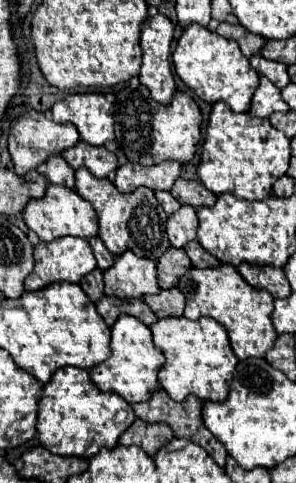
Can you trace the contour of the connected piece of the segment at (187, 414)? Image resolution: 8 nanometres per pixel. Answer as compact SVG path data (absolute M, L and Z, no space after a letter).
M156 389L152 391L152 397L148 401L142 401L142 403L136 403L132 405L136 417L144 419L144 421L150 421L150 423L166 423L176 437L182 437L182 439L190 439L194 443L198 443L200 447L204 447L208 451L208 455L214 457L214 461L224 467L224 459L226 459L226 449L224 445L204 427L204 421L202 421L202 401L194 395L188 395L184 401L174 401L172 397L168 397L168 393L164 393L164 389Z

